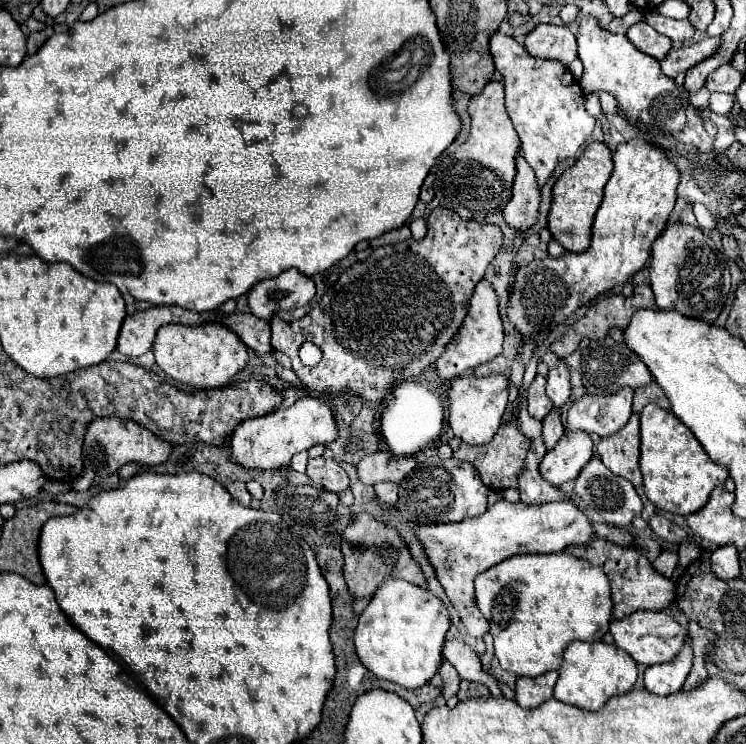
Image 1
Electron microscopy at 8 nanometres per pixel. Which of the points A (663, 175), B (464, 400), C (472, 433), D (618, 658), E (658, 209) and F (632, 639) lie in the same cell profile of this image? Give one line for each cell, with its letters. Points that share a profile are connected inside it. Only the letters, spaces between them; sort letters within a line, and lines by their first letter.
A E
B C
D
F

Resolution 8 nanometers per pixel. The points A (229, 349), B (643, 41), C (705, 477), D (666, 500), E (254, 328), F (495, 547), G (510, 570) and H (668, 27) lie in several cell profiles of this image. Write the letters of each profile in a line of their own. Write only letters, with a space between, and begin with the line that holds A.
A
B
C D
E
F
G
H

